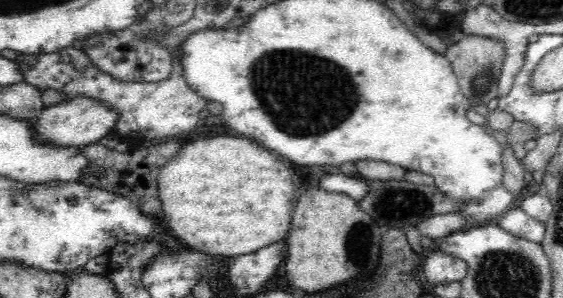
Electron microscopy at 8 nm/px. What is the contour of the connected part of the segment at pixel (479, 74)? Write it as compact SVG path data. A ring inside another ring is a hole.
M466 35L456 45L446 49L444 57L450 61L454 75L458 77L460 91L468 99L472 109L476 105L488 105L492 99L498 97L498 79L504 65L504 53L506 53L504 41L480 35Z

